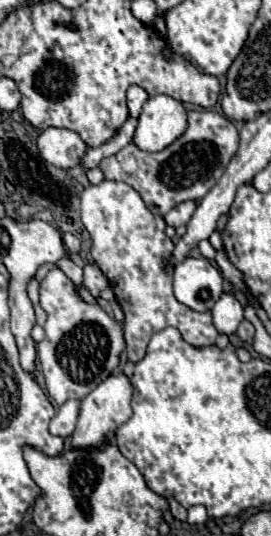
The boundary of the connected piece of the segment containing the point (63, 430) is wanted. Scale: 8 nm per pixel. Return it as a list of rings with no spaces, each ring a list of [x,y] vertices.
[[[71,398],[67,400],[55,414],[55,418],[51,420],[51,426],[49,426],[49,432],[55,434],[55,436],[71,436],[75,432],[75,422],[79,418],[79,402],[77,398]]]

